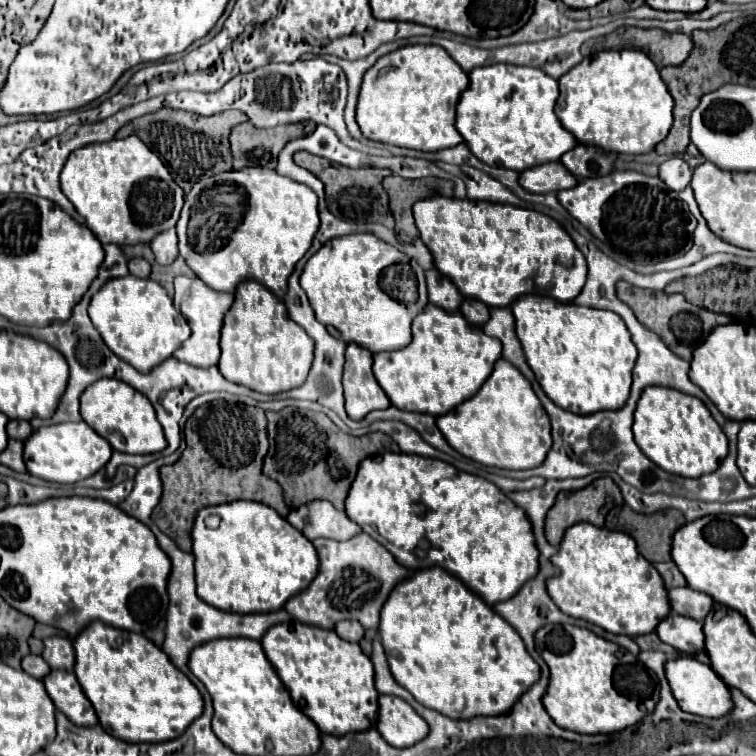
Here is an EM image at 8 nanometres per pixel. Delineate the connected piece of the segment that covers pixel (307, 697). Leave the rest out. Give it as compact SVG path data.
M288 620L268 628L262 648L290 690L292 702L320 732L344 736L346 732L362 732L376 722L378 692L374 688L374 668L356 642L342 640L334 630Z

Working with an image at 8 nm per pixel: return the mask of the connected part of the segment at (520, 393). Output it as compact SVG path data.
M504 358L496 360L494 372L480 390L458 404L452 412L436 418L436 426L444 432L448 444L462 456L484 466L506 470L528 470L540 466L552 446L548 414L544 412L530 382Z

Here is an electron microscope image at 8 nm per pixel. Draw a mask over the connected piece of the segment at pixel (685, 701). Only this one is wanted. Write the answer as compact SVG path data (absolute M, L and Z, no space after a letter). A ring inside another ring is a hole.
M680 656L680 658L668 660L664 664L664 672L666 672L666 680L672 688L672 694L684 712L716 718L716 716L728 714L728 710L732 708L728 686L722 682L722 678L710 666L698 662L696 658Z

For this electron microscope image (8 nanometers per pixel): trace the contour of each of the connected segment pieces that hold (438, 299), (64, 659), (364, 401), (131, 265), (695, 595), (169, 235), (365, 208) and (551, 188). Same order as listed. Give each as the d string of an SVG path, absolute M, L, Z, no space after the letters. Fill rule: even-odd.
M436 268L426 272L426 284L428 284L428 300L446 312L456 312L462 302L462 294L458 292L456 284L448 280L444 274L440 274Z
M50 636L44 640L42 658L50 664L54 670L72 670L74 664L74 652L72 652L72 640L62 636Z
M348 344L346 348L342 384L346 412L348 416L352 416L352 420L360 420L372 410L382 410L390 406L386 392L380 388L372 374L372 354L358 344Z
M132 258L128 262L128 270L132 276L138 276L138 278L146 278L150 274L150 264L144 260L144 258Z
M682 586L682 588L670 588L668 590L668 602L670 602L672 612L694 618L694 620L704 620L704 616L712 608L714 600L704 592Z
M174 230L160 232L150 242L150 246L152 246L152 252L154 252L158 264L172 264L174 258L178 256L178 238L176 238Z
M296 152L294 160L298 166L304 166L306 170L310 170L312 174L316 174L326 188L326 204L328 210L344 220L354 220L354 222L380 222L384 226L394 228L394 218L392 212L388 208L388 196L386 190L382 188L382 180L384 176L390 174L390 170L382 170L382 168L348 168L348 166L340 166L334 164L326 158L314 156L310 152Z
M548 162L536 168L524 170L520 174L520 184L528 192L546 194L546 192L558 192L564 188L572 188L578 184L578 180L562 162Z

